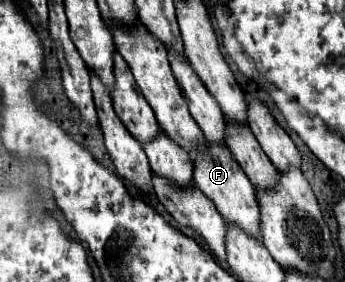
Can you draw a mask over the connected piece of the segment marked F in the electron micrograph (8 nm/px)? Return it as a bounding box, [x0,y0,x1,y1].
[192,146,260,238]

